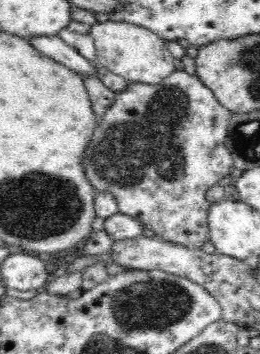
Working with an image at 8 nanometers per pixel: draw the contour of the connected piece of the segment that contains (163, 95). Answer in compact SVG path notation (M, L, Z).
M174 71L172 75L166 77L162 83L146 84L142 82L127 82L127 87L123 91L115 91L115 100L104 112L101 120L95 125L96 131L92 135L92 141L88 143L88 151L84 151L84 173L88 181L94 186L97 192L109 191L117 201L119 212L141 221L145 227L154 231L156 237L177 243L192 249L201 249L202 245L209 239L208 229L208 207L211 203L207 200L206 193L210 187L216 185L220 179L230 176L234 167L234 160L228 146L224 143L227 136L228 123L233 117L233 113L226 109L195 75L189 75L186 71Z

